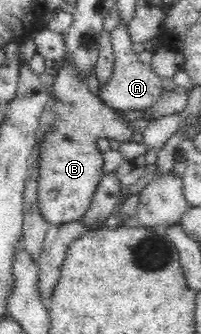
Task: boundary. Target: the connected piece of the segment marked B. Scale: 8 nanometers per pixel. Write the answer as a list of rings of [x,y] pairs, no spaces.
[[[71,60],[61,62],[50,90],[50,95],[57,100],[53,108],[57,117],[37,147],[37,153],[42,157],[38,205],[43,218],[52,226],[81,220],[90,210],[93,194],[104,176],[104,154],[98,149],[98,139],[132,142],[135,133],[132,120],[105,105],[92,94],[84,80]]]

